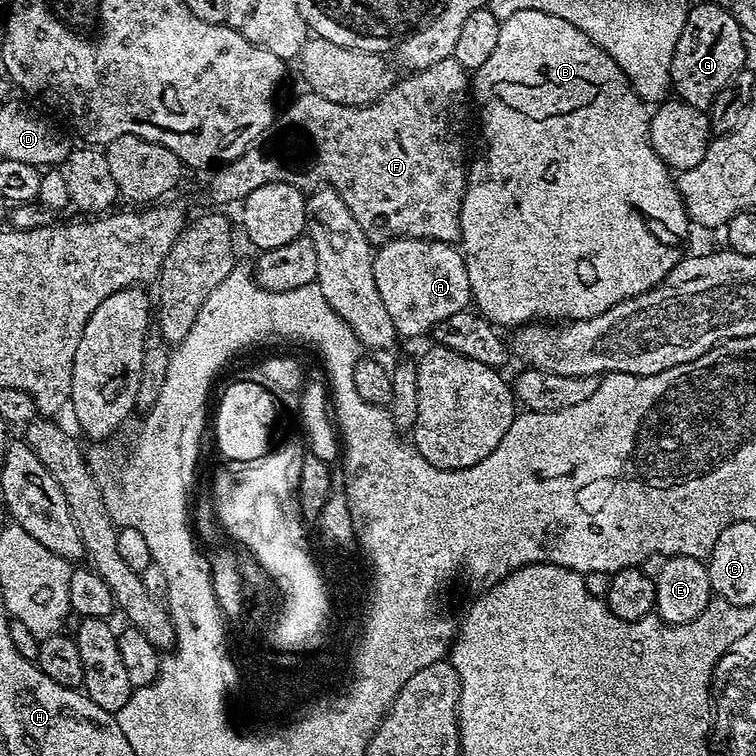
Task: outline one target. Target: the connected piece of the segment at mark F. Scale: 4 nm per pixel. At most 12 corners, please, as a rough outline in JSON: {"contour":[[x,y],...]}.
{"contour":[[470,72],[278,116],[374,246],[460,239]]}

